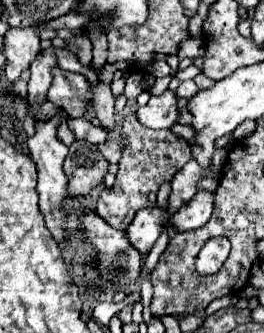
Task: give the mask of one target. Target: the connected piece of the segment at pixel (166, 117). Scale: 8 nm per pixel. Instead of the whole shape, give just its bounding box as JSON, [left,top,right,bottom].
[138,89,178,129]

